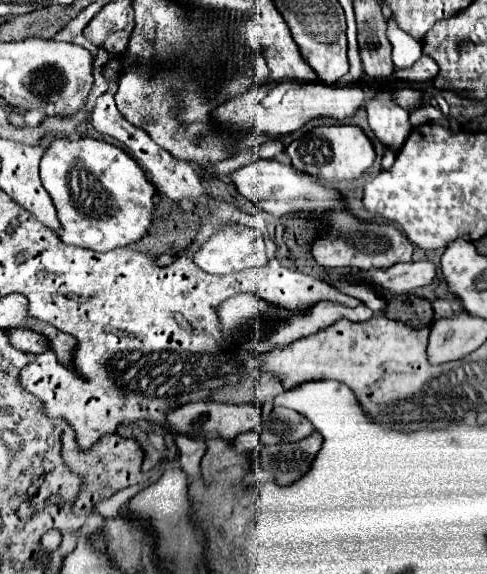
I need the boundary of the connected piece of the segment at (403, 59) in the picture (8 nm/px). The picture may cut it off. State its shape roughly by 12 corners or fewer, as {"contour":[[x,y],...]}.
{"contour":[[395,22],[387,28],[395,68],[411,68],[421,44]]}

